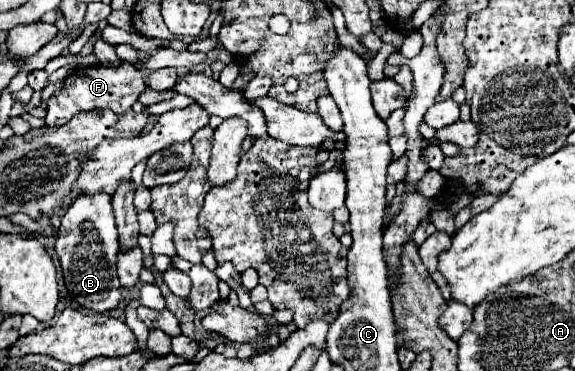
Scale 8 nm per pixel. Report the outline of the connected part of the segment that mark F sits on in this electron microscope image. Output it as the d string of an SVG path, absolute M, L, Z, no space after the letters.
M121 62L115 68L103 66L103 64L97 64L97 66L89 66L87 68L75 68L73 74L69 74L63 80L63 88L49 98L45 122L51 128L63 126L75 114L79 114L83 110L93 110L93 108L109 108L109 110L121 114L121 112L131 110L133 102L137 102L137 98L139 98L139 94L143 90L145 90L145 80L143 80L141 70L133 68L127 62Z

